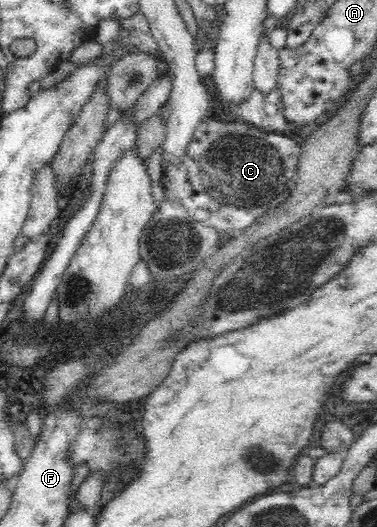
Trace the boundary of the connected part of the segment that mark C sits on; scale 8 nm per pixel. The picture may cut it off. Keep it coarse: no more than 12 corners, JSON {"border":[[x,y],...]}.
{"border":[[216,113],[168,196],[237,235],[289,197],[300,140]]}

